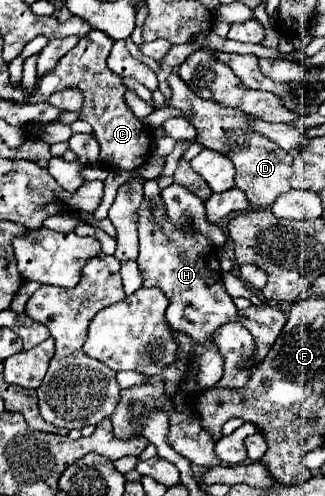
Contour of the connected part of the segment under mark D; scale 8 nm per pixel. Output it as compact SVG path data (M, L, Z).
M172 72L168 76L168 84L172 88L172 100L168 102L168 106L192 112L192 118L188 118L188 120L198 130L198 142L202 142L210 150L216 150L216 152L228 156L234 162L236 188L240 188L248 196L248 200L254 208L270 208L272 202L280 194L290 190L288 178L294 172L292 170L292 156L286 150L282 150L280 146L276 146L274 142L270 142L268 138L254 134L248 128L248 124L244 122L246 114L242 110L226 108L226 106L220 106L212 100L202 100L200 96L196 96L188 88L188 84L176 72Z

